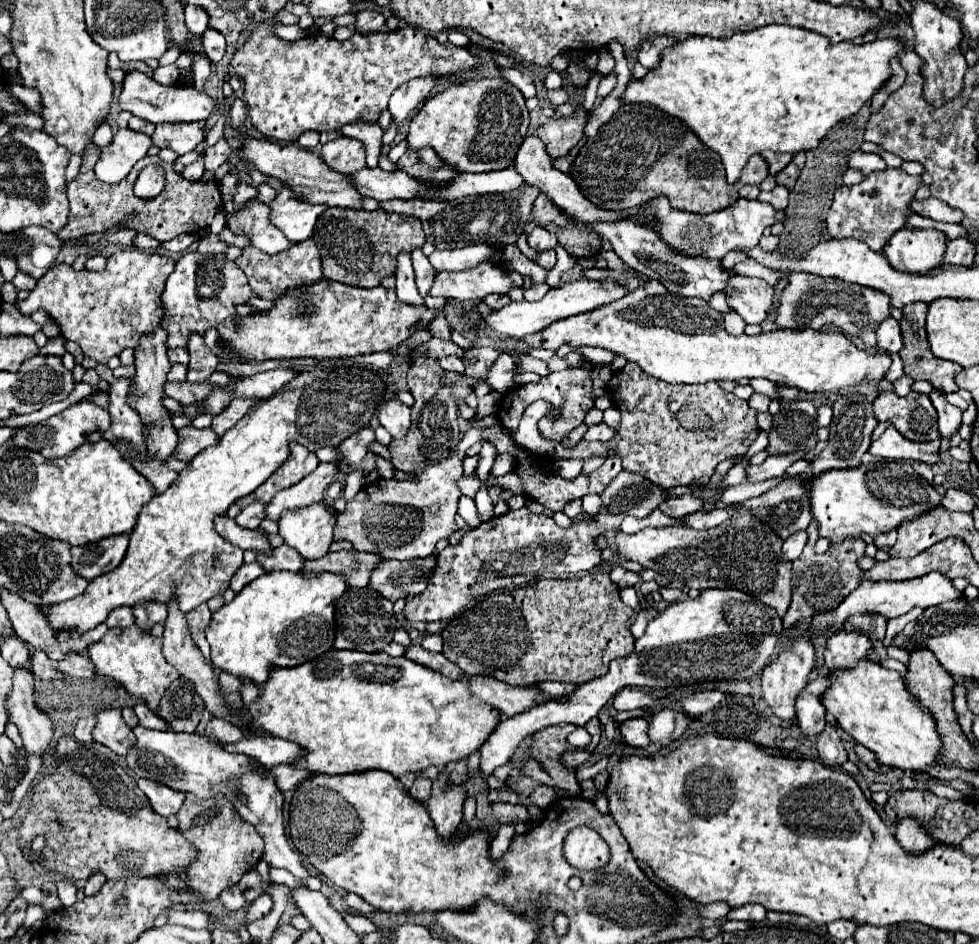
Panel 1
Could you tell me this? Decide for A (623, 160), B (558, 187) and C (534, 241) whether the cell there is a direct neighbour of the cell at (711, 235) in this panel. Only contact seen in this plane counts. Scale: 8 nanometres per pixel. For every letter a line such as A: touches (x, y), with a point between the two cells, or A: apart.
A: touches (689, 211)
B: touches (654, 217)
C: apart

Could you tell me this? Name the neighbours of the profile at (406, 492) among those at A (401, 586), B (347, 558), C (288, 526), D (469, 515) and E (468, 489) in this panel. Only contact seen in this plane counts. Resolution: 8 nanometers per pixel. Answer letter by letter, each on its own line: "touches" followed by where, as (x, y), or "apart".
A: touches (408, 559)
B: touches (370, 552)
C: touches (334, 527)
D: touches (457, 502)
E: touches (458, 486)

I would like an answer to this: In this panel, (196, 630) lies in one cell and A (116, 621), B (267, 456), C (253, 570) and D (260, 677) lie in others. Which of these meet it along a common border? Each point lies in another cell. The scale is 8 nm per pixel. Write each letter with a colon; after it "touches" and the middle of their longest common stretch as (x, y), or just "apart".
A: apart
B: touches (196, 607)
C: apart
D: touches (205, 637)

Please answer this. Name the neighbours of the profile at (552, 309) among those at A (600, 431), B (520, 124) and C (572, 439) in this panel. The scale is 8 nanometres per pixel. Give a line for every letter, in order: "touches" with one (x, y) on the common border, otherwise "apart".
A: apart
B: apart
C: apart

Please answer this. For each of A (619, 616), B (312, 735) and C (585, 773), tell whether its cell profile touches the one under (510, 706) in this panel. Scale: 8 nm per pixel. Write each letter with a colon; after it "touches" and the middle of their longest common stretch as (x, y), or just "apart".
A: touches (501, 680)
B: touches (482, 699)
C: apart

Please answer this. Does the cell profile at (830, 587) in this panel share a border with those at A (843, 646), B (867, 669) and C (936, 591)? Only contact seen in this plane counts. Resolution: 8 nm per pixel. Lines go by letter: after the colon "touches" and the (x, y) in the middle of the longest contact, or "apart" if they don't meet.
A: apart
B: apart
C: touches (839, 604)

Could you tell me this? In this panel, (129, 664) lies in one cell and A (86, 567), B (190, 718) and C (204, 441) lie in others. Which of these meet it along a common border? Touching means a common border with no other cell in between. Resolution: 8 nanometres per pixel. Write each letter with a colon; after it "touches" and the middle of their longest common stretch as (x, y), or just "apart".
A: apart
B: touches (164, 693)
C: apart

